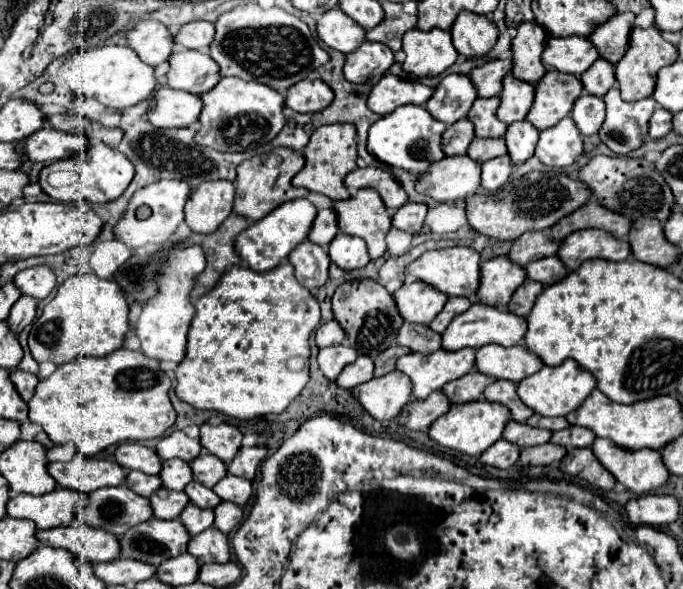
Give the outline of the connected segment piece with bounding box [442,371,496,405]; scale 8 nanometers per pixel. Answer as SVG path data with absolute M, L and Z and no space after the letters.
M470 371L468 375L460 377L460 381L452 381L448 385L444 385L442 393L448 397L448 401L452 405L458 405L458 403L468 403L468 401L478 401L484 393L484 389L494 383L496 379L494 377L484 377L482 373L476 373L476 371Z

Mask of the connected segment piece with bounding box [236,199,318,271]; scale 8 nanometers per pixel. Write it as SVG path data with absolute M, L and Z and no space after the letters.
M308 199L288 201L288 203L280 205L276 211L268 213L258 223L252 223L248 229L244 229L244 233L240 233L240 237L236 237L236 251L248 263L248 267L254 271L274 269L284 259L288 259L288 255L294 251L296 245L306 241L306 237L312 229L312 223L316 219L316 213L318 213L316 207Z

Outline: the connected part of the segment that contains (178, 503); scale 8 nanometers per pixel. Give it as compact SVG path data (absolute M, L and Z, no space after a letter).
M158 489L150 497L150 507L156 519L176 519L186 505L188 505L188 497L184 491Z

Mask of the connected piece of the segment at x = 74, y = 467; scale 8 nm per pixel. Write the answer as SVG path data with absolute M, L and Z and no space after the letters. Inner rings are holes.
M76 453L68 463L48 463L48 473L64 489L90 493L108 485L124 483L124 469L116 461L84 457Z

